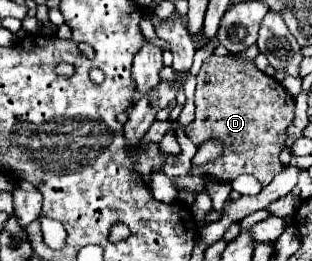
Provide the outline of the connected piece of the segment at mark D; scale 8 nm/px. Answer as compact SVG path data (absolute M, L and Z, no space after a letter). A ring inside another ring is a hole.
M212 54L197 76L195 106L195 120L185 126L185 134L197 148L207 140L217 138L223 142L223 152L219 158L203 166L191 164L191 174L219 182L233 182L241 174L251 174L261 182L261 186L271 184L283 168L279 162L279 150L285 140L285 130L293 122L295 100L289 98L287 102L285 88L275 78L257 70L252 61L238 60L232 54ZM237 76L241 86L229 86L231 80L237 80Z

